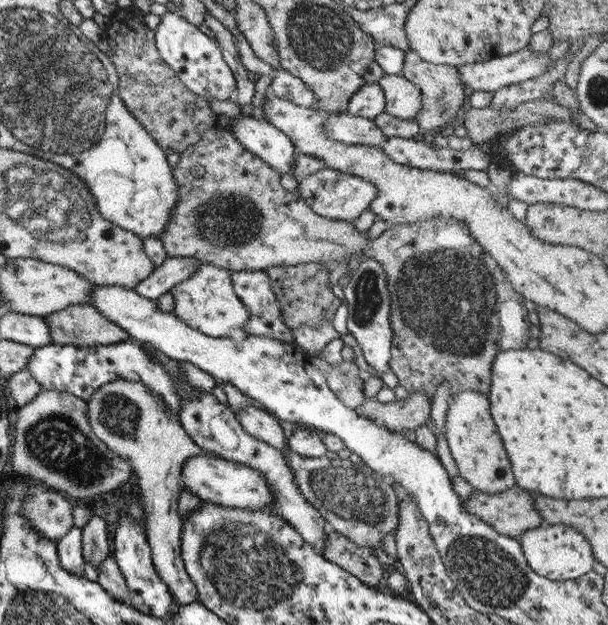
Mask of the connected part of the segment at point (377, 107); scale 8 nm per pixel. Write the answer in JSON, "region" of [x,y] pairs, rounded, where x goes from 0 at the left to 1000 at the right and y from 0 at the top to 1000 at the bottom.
{"region":[[[622,133],[599,134],[572,162],[569,181],[613,192],[633,178],[632,150]]]}

